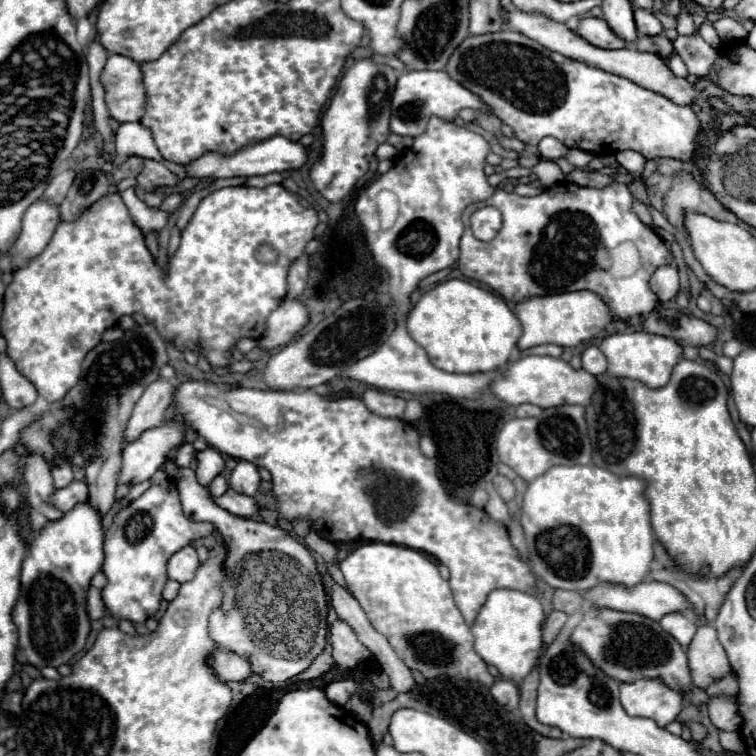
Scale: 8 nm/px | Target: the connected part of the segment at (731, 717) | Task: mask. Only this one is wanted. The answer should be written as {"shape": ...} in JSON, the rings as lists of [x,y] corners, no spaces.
{"shape":[[[711,698],[709,700],[709,716],[713,726],[717,726],[719,730],[725,732],[733,732],[739,730],[741,726],[741,716],[737,712],[737,702],[729,700],[729,698]]]}

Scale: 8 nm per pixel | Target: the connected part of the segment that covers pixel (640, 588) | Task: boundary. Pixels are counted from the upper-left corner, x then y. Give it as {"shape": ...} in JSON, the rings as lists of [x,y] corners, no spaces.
{"shape":[[[655,580],[641,582],[633,588],[625,588],[621,584],[603,584],[603,586],[597,586],[589,592],[585,592],[585,596],[591,598],[593,604],[599,606],[599,608],[635,612],[635,614],[641,614],[641,616],[649,616],[651,620],[661,620],[661,616],[667,616],[669,612],[693,612],[693,604],[689,604],[689,598],[681,590],[673,588],[671,584],[655,582]]]}

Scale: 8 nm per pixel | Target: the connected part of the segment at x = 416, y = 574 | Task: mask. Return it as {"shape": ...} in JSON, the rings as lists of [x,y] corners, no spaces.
{"shape":[[[365,542],[355,548],[345,560],[341,560],[339,568],[345,576],[347,590],[357,598],[373,628],[389,640],[389,644],[409,670],[423,674],[427,680],[445,676],[449,680],[473,680],[487,688],[493,684],[495,678],[489,674],[485,660],[481,660],[481,656],[477,656],[473,648],[471,628],[465,624],[461,612],[453,602],[449,582],[439,576],[437,564],[433,564],[425,554],[397,544]]]}

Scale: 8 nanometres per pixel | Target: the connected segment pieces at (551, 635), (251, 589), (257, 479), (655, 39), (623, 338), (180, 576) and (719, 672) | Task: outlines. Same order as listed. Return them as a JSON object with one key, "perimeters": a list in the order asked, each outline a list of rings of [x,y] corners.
{"perimeters":[[[[553,610],[549,616],[547,616],[547,620],[545,620],[545,626],[543,626],[543,642],[545,642],[545,646],[549,646],[553,640],[555,640],[555,636],[561,632],[561,628],[565,626],[565,622],[567,622],[567,614],[565,612],[561,612],[561,610]]],[[[179,468],[173,482],[177,484],[185,516],[195,522],[211,522],[215,532],[221,536],[221,544],[225,544],[225,560],[221,564],[223,582],[219,586],[223,600],[221,606],[215,608],[209,616],[209,638],[219,650],[229,650],[245,656],[251,662],[251,674],[261,676],[265,682],[279,684],[301,674],[325,648],[327,634],[327,598],[311,552],[279,526],[233,516],[219,508],[211,500],[207,488],[195,480],[195,472],[191,468]]],[[[239,460],[237,466],[233,468],[231,476],[229,476],[229,484],[235,492],[253,496],[261,484],[261,476],[259,476],[259,468],[253,462],[247,460]]],[[[639,36],[637,42],[635,42],[635,46],[641,52],[659,54],[665,60],[673,54],[673,44],[665,36]]],[[[619,332],[611,334],[601,342],[601,350],[607,356],[609,376],[625,376],[629,380],[641,380],[649,388],[661,388],[669,382],[669,376],[683,358],[683,346],[677,340],[669,340],[667,336],[657,336],[649,332]]],[[[185,546],[179,552],[175,552],[167,562],[167,574],[175,582],[189,582],[195,576],[197,568],[199,568],[197,552],[191,546]]],[[[713,626],[697,628],[697,634],[687,648],[687,656],[693,684],[697,688],[707,690],[715,680],[721,680],[731,672],[727,654],[717,640],[717,632]]]]}

